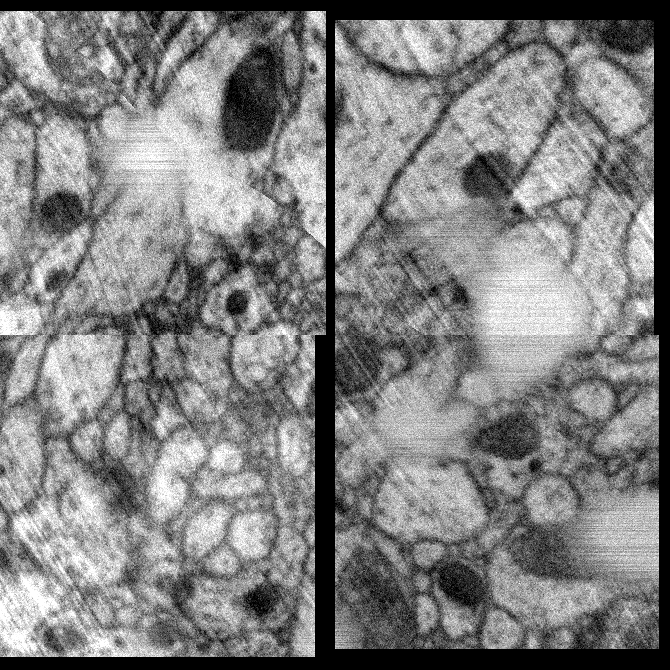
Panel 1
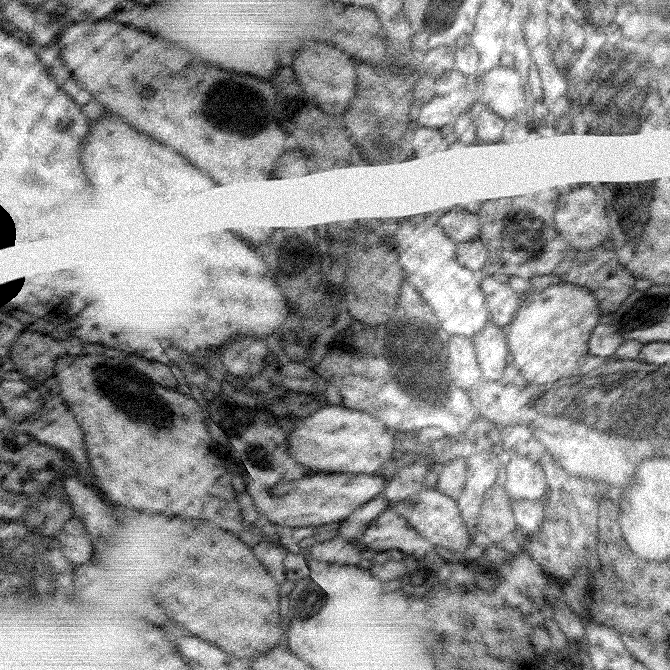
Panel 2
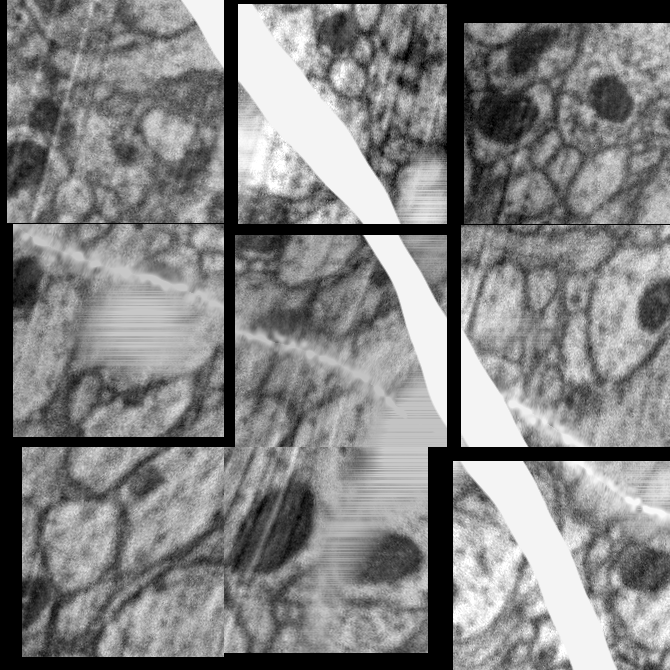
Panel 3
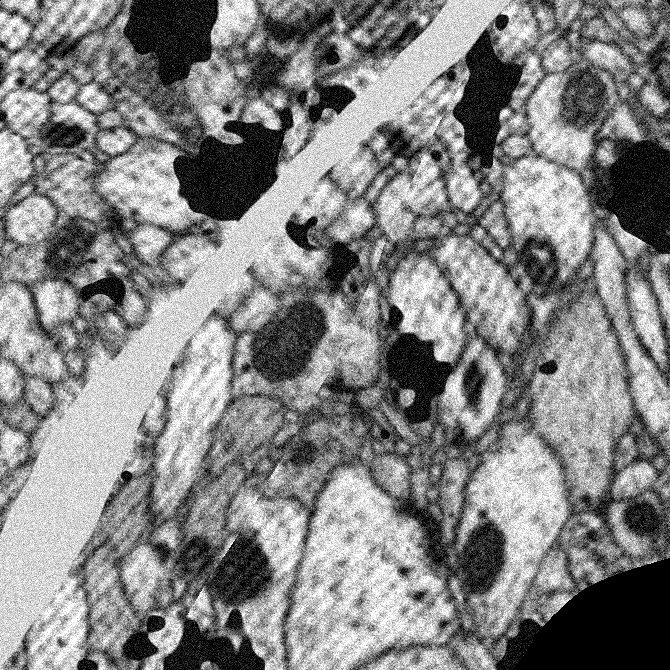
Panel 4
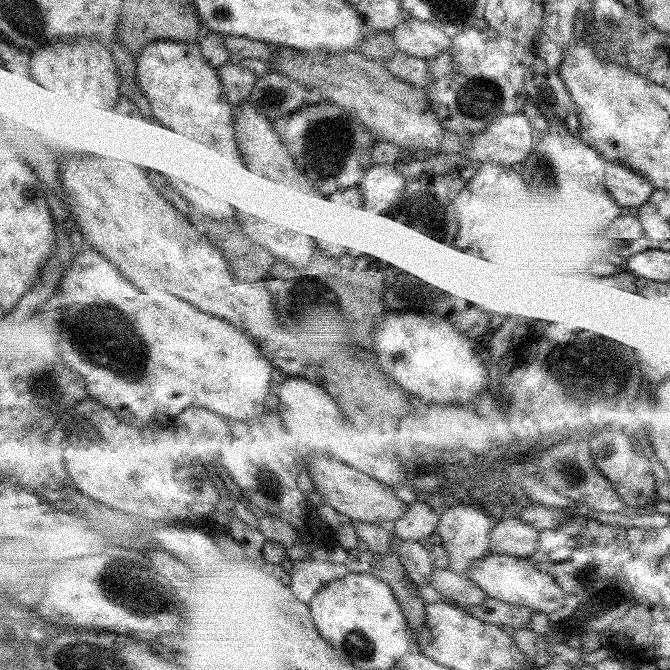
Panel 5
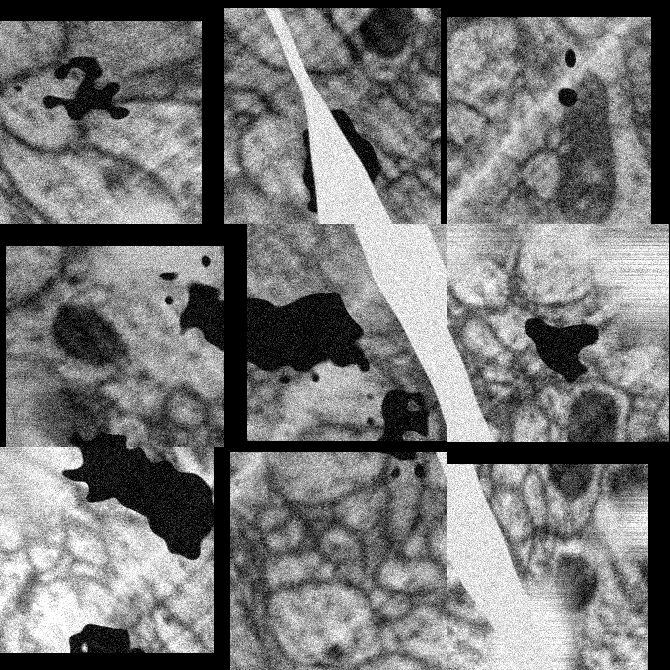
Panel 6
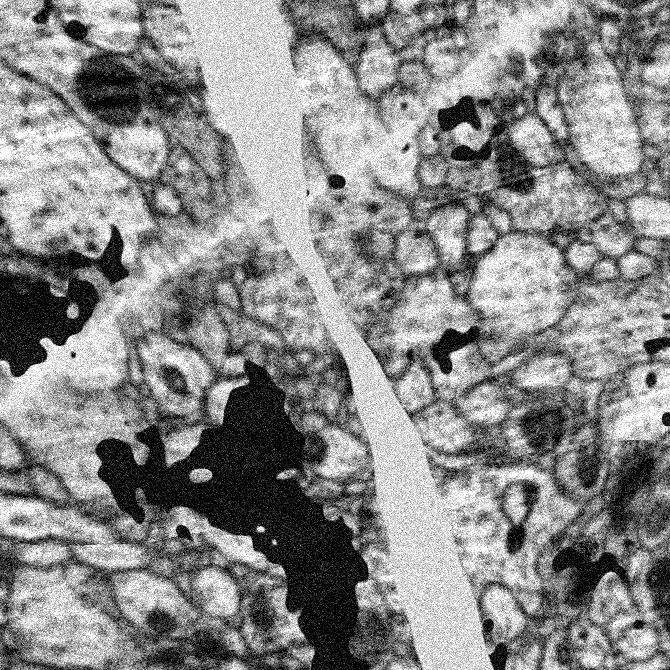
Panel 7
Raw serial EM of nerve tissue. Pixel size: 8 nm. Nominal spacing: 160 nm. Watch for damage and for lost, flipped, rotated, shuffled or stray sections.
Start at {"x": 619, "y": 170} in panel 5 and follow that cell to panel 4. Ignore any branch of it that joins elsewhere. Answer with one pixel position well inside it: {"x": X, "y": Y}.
{"x": 24, "y": 110}

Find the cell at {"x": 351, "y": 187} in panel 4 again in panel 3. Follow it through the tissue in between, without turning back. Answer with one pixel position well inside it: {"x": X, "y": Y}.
{"x": 562, "y": 168}

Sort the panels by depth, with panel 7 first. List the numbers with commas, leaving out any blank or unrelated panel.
7, 4, 2, 1, 6, 3, 5

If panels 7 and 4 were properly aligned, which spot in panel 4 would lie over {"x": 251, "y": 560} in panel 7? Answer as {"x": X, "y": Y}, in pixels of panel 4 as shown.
{"x": 580, "y": 226}

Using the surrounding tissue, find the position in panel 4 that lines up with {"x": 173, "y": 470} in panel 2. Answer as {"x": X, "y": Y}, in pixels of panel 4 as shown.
{"x": 527, "y": 460}

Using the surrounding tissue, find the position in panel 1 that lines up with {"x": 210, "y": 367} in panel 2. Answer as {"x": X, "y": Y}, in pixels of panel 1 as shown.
{"x": 287, "y": 186}

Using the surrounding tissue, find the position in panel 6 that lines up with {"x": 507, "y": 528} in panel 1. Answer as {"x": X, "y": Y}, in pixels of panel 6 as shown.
{"x": 564, "y": 217}

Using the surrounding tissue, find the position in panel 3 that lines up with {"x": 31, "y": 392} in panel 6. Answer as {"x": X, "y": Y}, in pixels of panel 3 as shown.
{"x": 319, "y": 598}

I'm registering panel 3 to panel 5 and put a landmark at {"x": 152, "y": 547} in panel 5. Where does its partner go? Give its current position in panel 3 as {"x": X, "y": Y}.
{"x": 597, "y": 544}

